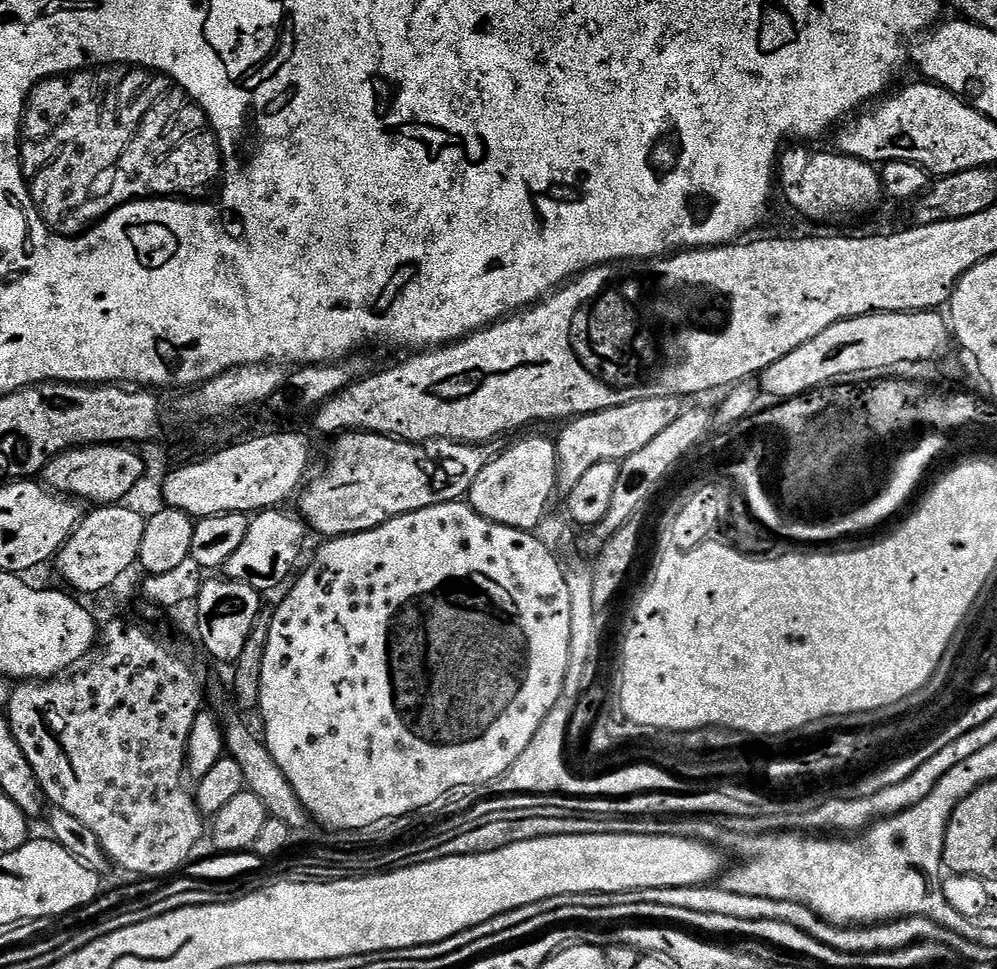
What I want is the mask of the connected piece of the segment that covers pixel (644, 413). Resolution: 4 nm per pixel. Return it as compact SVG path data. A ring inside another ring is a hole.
M659 396L635 400L617 408L607 408L601 412L591 412L575 417L563 425L560 437L555 437L556 483L561 493L567 494L586 475L590 466L598 462L622 462L630 454L638 454L642 446L647 446L653 438L658 438L666 426L672 425L680 417L681 401L675 396Z

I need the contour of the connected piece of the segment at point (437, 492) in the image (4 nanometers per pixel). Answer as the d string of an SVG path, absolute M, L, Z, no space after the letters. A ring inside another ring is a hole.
M359 430L341 432L333 440L336 441L332 444L332 461L329 462L328 469L326 469L321 476L314 477L315 475L313 475L311 479L303 485L302 491L298 496L298 501L300 500L298 515L300 519L304 521L305 525L307 525L311 531L313 528L313 530L320 535L320 538L349 536L350 534L358 534L366 530L374 530L378 526L390 522L395 516L410 514L418 510L426 510L430 506L450 504L459 501L461 498L467 497L470 486L474 482L474 478L478 478L478 474L482 474L482 470L488 465L490 459L490 452L487 452L489 450L487 447L479 444L466 444L459 440L430 440L427 441L427 443L413 442L411 440L402 440L395 436L383 436L377 432L361 432Z

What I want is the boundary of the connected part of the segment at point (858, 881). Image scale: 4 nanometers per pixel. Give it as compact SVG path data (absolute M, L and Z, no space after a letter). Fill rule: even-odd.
M944 790L944 798L927 798L928 804L918 802L896 816L885 816L871 825L859 837L861 840L857 844L851 844L848 838L811 838L804 848L800 848L796 840L792 840L792 848L788 848L788 844L776 844L776 852L772 852L772 856L754 856L729 872L727 869L722 876L722 886L727 892L746 894L750 898L798 902L815 916L837 926L873 925L893 921L897 917L924 916L924 880L930 870L936 872L936 860L942 855L941 837L948 836L949 815L970 793L971 790Z

